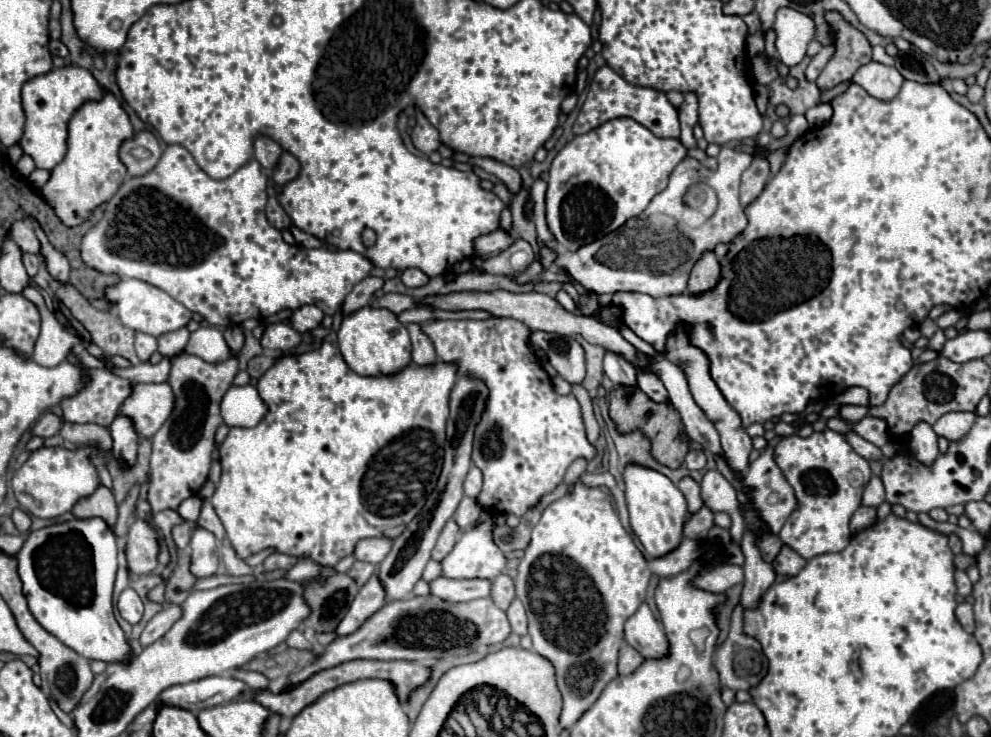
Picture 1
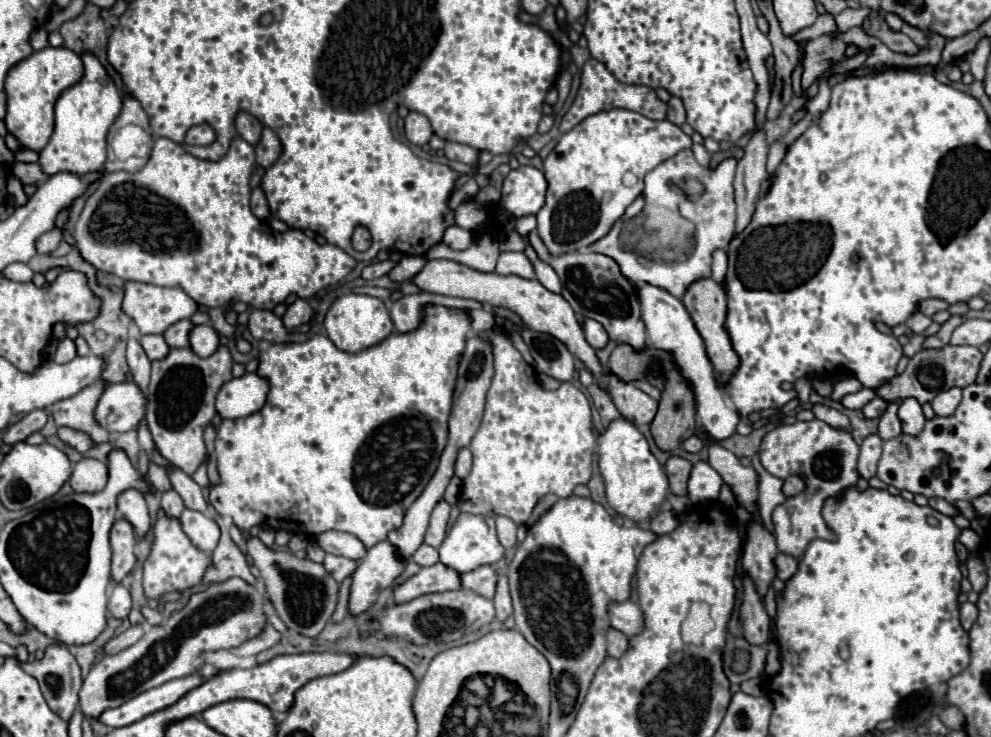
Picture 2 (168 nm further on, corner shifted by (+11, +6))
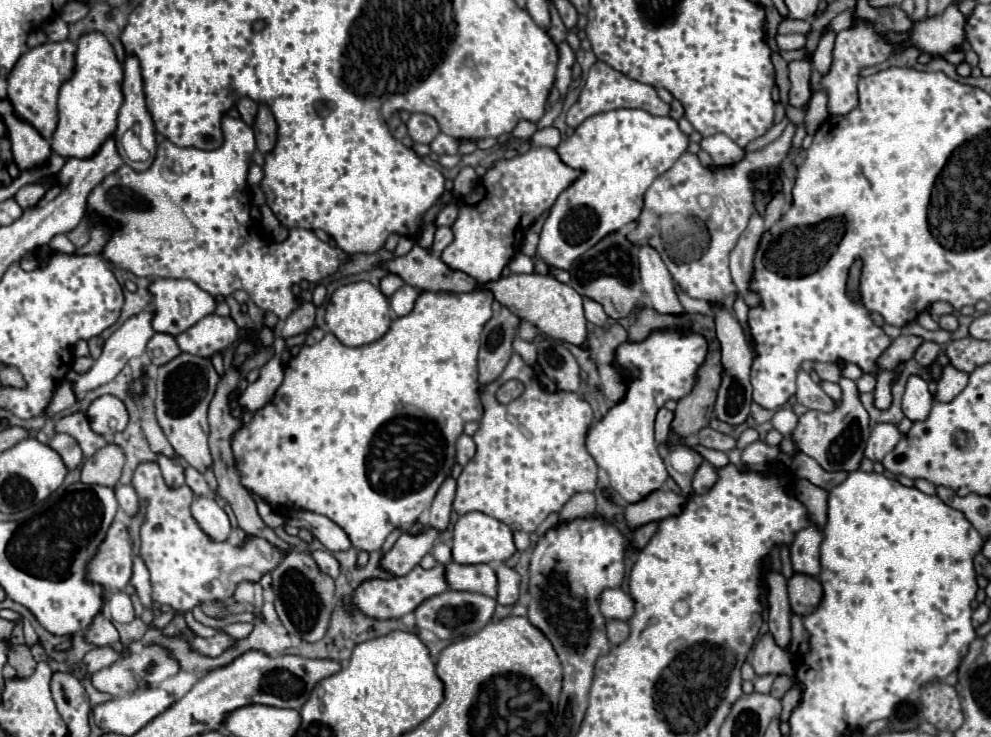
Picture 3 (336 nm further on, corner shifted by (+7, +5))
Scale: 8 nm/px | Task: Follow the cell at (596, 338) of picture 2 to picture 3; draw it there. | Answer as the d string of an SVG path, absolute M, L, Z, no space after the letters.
M584 299L584 311L586 311L586 319L588 319L592 325L596 325L596 327L600 327L600 329L606 327L608 317L606 317L604 309L602 309L598 303L594 303L594 301L590 301L590 299Z

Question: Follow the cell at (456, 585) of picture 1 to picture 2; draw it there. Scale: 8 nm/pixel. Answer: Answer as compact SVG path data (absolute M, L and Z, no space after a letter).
M434 564L428 568L420 568L418 574L410 576L402 584L394 586L394 604L410 602L418 596L430 594L430 592L446 592L446 590L458 590L460 574L444 564Z

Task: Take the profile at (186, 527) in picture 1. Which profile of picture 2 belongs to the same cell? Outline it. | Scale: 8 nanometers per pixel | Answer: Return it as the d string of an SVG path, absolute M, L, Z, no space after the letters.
M172 488L162 492L162 508L166 508L168 516L180 516L184 510L184 502L178 496L178 492L174 492Z

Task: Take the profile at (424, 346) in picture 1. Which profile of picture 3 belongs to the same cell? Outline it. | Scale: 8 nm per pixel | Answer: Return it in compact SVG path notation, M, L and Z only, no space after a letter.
M402 285L402 287L390 297L390 307L392 307L392 311L394 311L398 317L402 317L402 315L406 315L406 313L412 313L418 295L420 295L418 289L414 289L414 287L410 287L410 285Z

